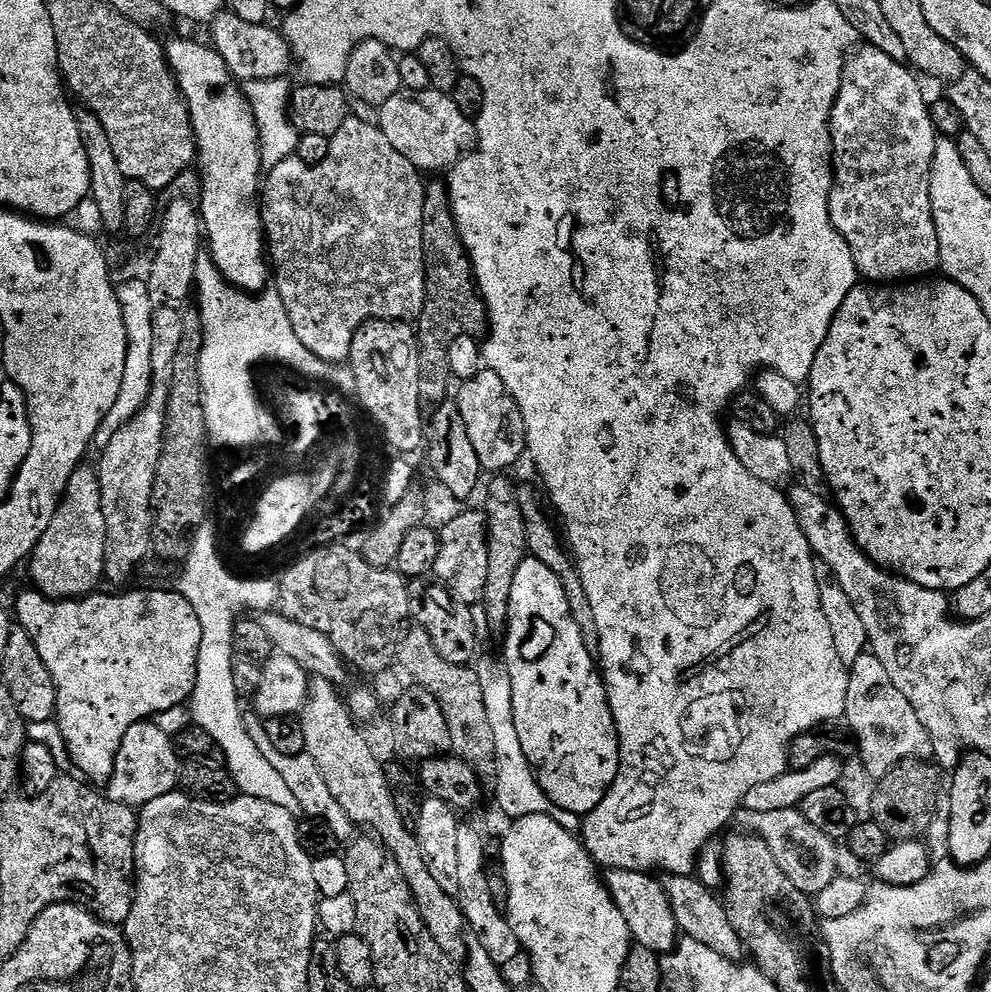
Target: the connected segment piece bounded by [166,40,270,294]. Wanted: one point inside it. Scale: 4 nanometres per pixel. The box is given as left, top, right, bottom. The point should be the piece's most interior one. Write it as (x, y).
(228, 144)

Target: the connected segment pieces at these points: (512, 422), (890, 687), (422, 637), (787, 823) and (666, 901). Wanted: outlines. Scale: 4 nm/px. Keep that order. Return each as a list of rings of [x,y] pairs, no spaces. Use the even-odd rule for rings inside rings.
[[[482,370],[474,378],[459,385],[460,393],[454,396],[462,422],[466,422],[466,434],[478,454],[481,469],[489,474],[504,474],[526,453],[528,442],[528,422],[522,418],[520,404],[506,390],[506,382],[498,378],[496,372]]]
[[[860,657],[854,662],[852,670],[856,674],[856,680],[848,677],[848,707],[846,709],[846,724],[856,728],[851,735],[860,747],[860,764],[866,772],[872,768],[872,778],[884,776],[884,768],[888,764],[898,766],[902,761],[900,756],[907,760],[922,760],[925,762],[933,759],[932,739],[918,722],[918,714],[914,714],[914,706],[906,702],[906,697],[894,682],[890,682],[890,674],[886,674],[886,666],[882,662],[876,664],[878,658],[862,660]],[[912,752],[916,752],[913,756]]]
[[[415,626],[405,631],[404,639],[396,650],[396,664],[404,667],[405,674],[412,679],[409,681],[430,690],[430,694],[438,698],[442,712],[446,714],[446,722],[450,726],[452,752],[457,758],[466,761],[477,776],[495,777],[497,775],[495,740],[493,731],[490,730],[485,699],[475,667],[446,662],[446,658],[442,658],[442,654],[434,650],[434,642],[430,634],[426,634],[426,630]]]
[[[741,807],[734,817],[735,823],[745,832],[762,837],[771,854],[777,859],[778,866],[798,886],[798,890],[805,892],[810,898],[815,898],[819,892],[826,890],[830,882],[838,875],[836,868],[837,841],[831,840],[822,830],[817,830],[807,821],[799,808],[777,810],[773,812],[754,812]]]
[[[613,868],[607,873],[606,883],[612,900],[622,910],[626,926],[630,926],[633,941],[639,947],[657,954],[667,954],[677,947],[681,930],[676,925],[672,899],[666,894],[663,883],[655,875]]]

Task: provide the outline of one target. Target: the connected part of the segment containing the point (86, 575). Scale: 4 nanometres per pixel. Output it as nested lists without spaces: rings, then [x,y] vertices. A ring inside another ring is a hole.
[[[81,466],[70,474],[54,518],[27,561],[26,569],[32,575],[31,587],[54,601],[91,596],[99,589],[96,587],[100,580],[105,579],[105,558],[106,514],[102,514],[100,477],[95,467]]]

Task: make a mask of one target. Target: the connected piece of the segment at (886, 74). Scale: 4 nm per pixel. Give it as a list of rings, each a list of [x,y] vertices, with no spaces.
[[[860,46],[845,59],[840,89],[836,100],[832,103],[832,116],[828,120],[828,132],[832,135],[832,189],[828,199],[828,209],[833,226],[842,234],[842,238],[850,246],[852,257],[856,263],[856,271],[865,281],[875,282],[880,286],[891,286],[897,282],[915,282],[933,275],[932,271],[940,268],[940,243],[938,230],[932,217],[932,163],[938,133],[928,113],[930,104],[924,101],[924,92],[920,89],[917,73],[907,63],[882,54],[882,50],[871,46]]]

